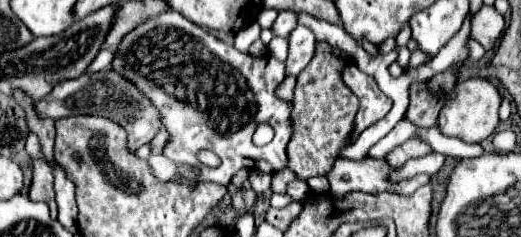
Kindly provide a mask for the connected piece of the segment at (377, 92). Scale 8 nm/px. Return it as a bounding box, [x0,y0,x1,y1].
[343,63,393,139]

